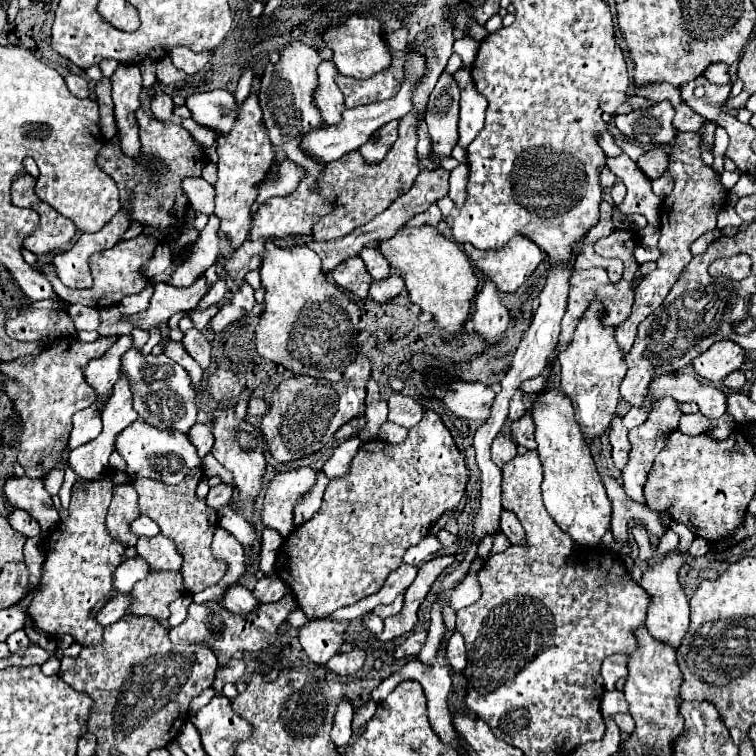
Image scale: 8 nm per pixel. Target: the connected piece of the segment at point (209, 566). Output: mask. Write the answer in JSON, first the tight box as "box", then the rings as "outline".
{"box":[133,467,223,593],"outline":[[[197,467],[197,469],[191,469],[189,475],[177,485],[177,487],[165,487],[163,483],[153,483],[151,479],[135,479],[133,481],[133,487],[139,495],[139,509],[141,509],[141,515],[147,515],[149,519],[153,519],[159,527],[161,527],[161,533],[165,537],[169,537],[175,545],[177,545],[177,551],[181,551],[183,555],[183,567],[181,567],[181,575],[183,575],[183,583],[185,583],[185,589],[189,593],[199,593],[211,585],[217,585],[221,579],[223,579],[223,561],[215,559],[213,553],[211,553],[211,539],[213,539],[213,533],[215,533],[215,521],[217,521],[217,511],[215,509],[209,509],[205,505],[203,499],[197,499],[195,497],[195,487],[197,483],[203,479],[203,469]]]}

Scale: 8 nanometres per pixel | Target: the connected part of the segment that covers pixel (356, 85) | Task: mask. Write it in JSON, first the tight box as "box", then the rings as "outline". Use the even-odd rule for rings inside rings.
{"box":[335,47,405,109],"outline":[[[389,47],[389,53],[391,65],[369,79],[353,79],[345,75],[335,77],[335,83],[345,95],[347,109],[375,101],[385,101],[397,95],[397,91],[405,81],[405,51],[395,51]]]}

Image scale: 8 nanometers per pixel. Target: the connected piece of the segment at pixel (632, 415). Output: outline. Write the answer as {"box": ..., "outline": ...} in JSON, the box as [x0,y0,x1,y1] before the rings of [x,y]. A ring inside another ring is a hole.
{"box":[623,407,645,429],"outline":[[[635,407],[623,417],[623,425],[627,427],[627,429],[631,429],[631,427],[637,427],[637,425],[641,425],[645,421],[645,413],[643,413],[643,409],[641,411],[637,411]]]}

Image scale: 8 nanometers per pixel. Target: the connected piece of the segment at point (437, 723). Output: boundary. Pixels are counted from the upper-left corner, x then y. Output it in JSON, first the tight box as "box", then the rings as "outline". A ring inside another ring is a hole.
{"box":[371,603,463,751],"outline":[[[445,603],[443,609],[441,609],[441,615],[443,615],[445,633],[443,633],[443,639],[441,639],[439,649],[437,649],[437,653],[435,653],[435,659],[433,659],[431,663],[423,663],[421,659],[413,659],[413,661],[405,663],[405,667],[403,667],[401,671],[397,671],[397,673],[393,673],[391,677],[383,679],[381,685],[373,689],[371,699],[377,701],[377,703],[381,703],[381,699],[385,699],[385,697],[393,691],[393,687],[397,687],[397,681],[405,681],[405,679],[415,679],[415,681],[419,681],[419,683],[423,685],[423,691],[425,691],[425,697],[427,697],[427,713],[429,713],[429,723],[431,723],[433,731],[437,731],[437,737],[439,737],[444,744],[451,746],[455,751],[459,751],[463,745],[461,745],[461,741],[459,741],[459,737],[457,737],[457,733],[453,731],[453,725],[451,725],[451,715],[449,715],[449,707],[447,707],[447,695],[449,695],[449,691],[451,691],[451,677],[449,677],[447,661],[445,661],[445,657],[443,657],[445,647],[447,647],[447,641],[449,641],[449,637],[451,637],[453,631],[455,631],[455,609],[453,609],[449,603]]]}

